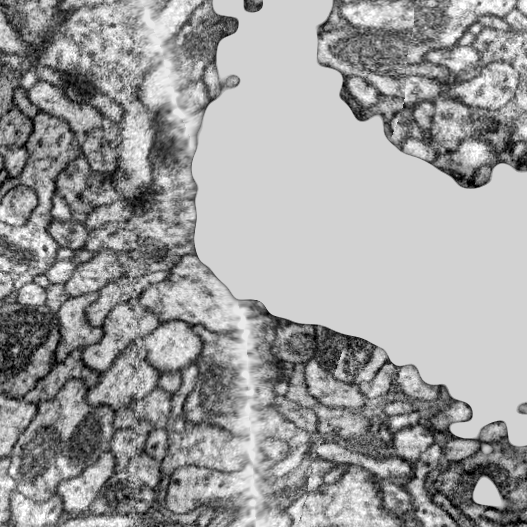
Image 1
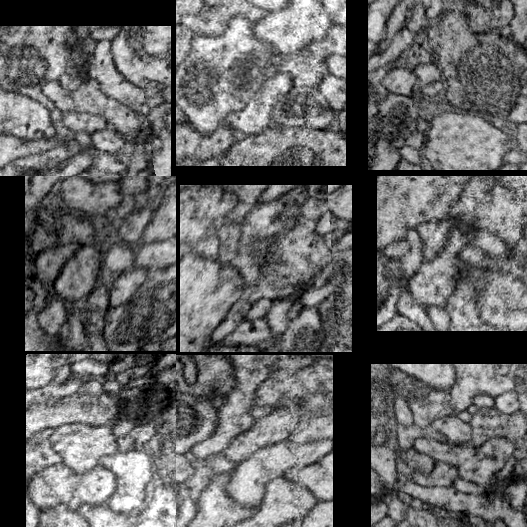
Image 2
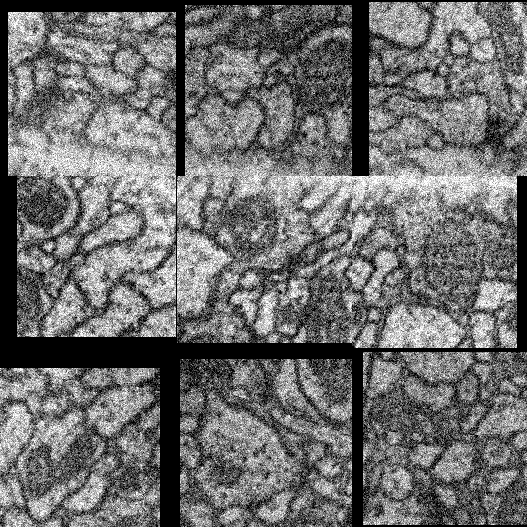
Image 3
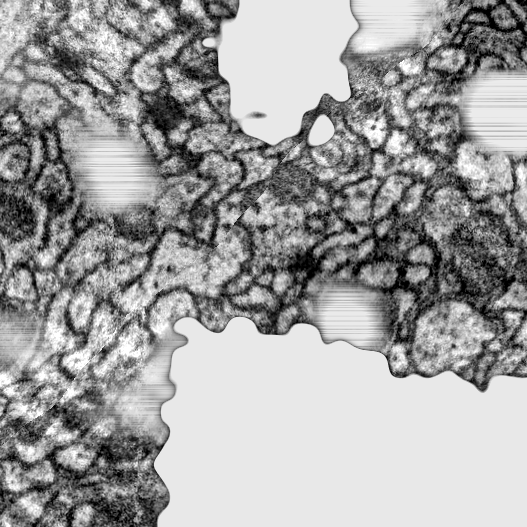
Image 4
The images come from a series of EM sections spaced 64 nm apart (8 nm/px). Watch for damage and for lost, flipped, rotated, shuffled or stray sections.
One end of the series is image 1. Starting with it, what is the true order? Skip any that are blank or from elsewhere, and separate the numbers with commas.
1, 4, 2, 3

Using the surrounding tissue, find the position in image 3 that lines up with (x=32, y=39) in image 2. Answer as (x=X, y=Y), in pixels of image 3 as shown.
(x=213, y=332)

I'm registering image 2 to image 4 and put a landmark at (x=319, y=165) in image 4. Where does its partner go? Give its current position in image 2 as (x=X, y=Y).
(x=313, y=196)

